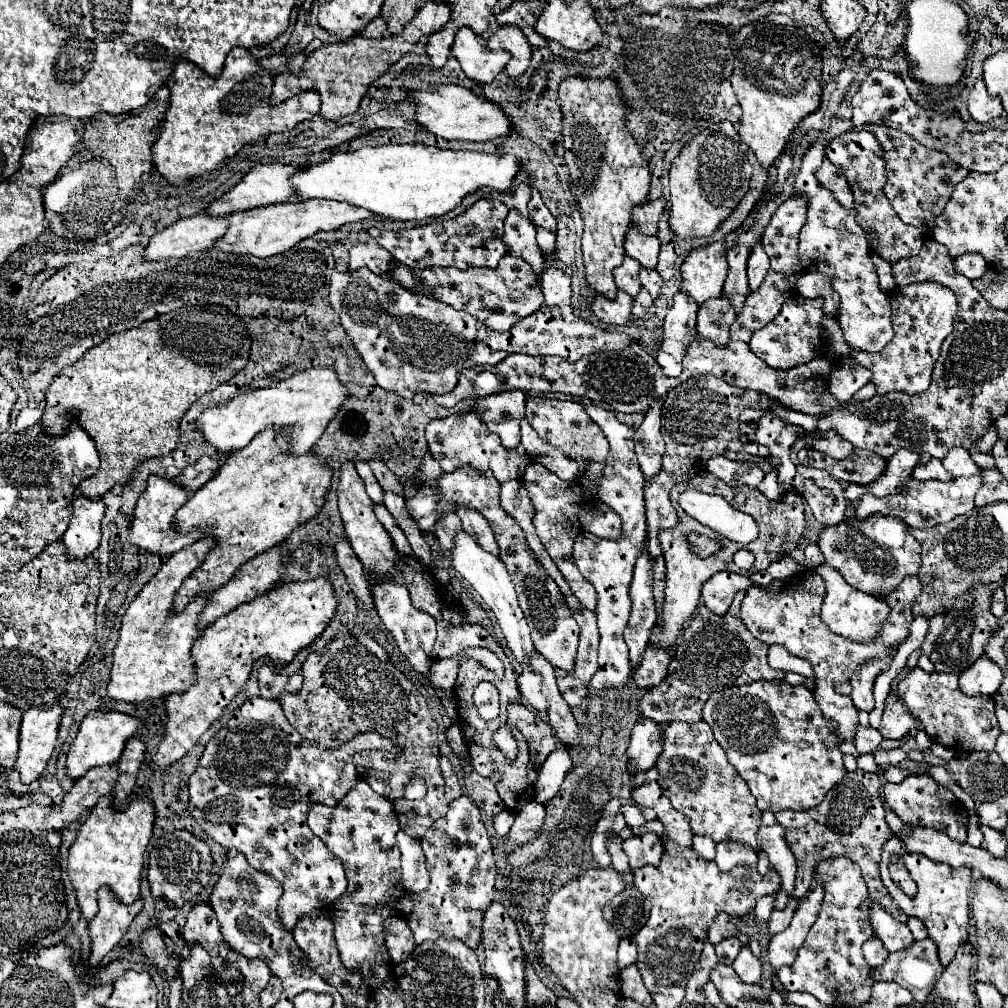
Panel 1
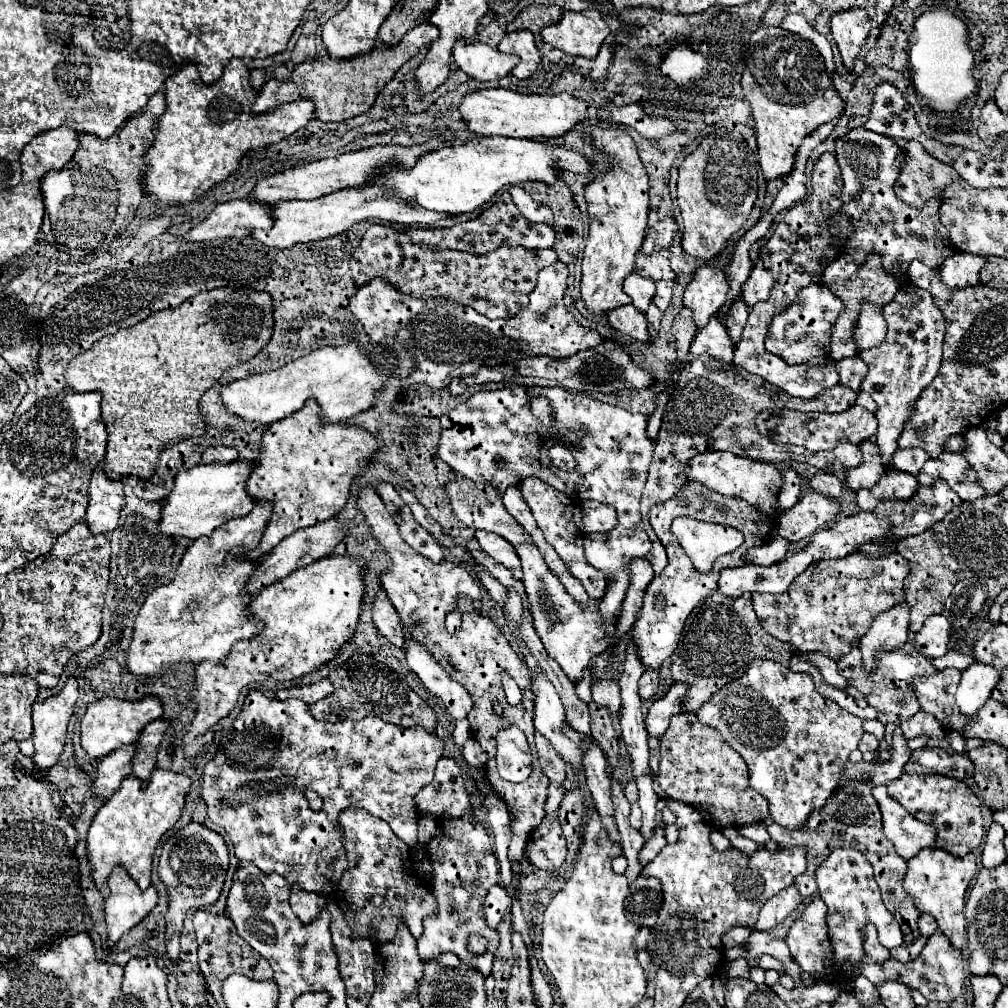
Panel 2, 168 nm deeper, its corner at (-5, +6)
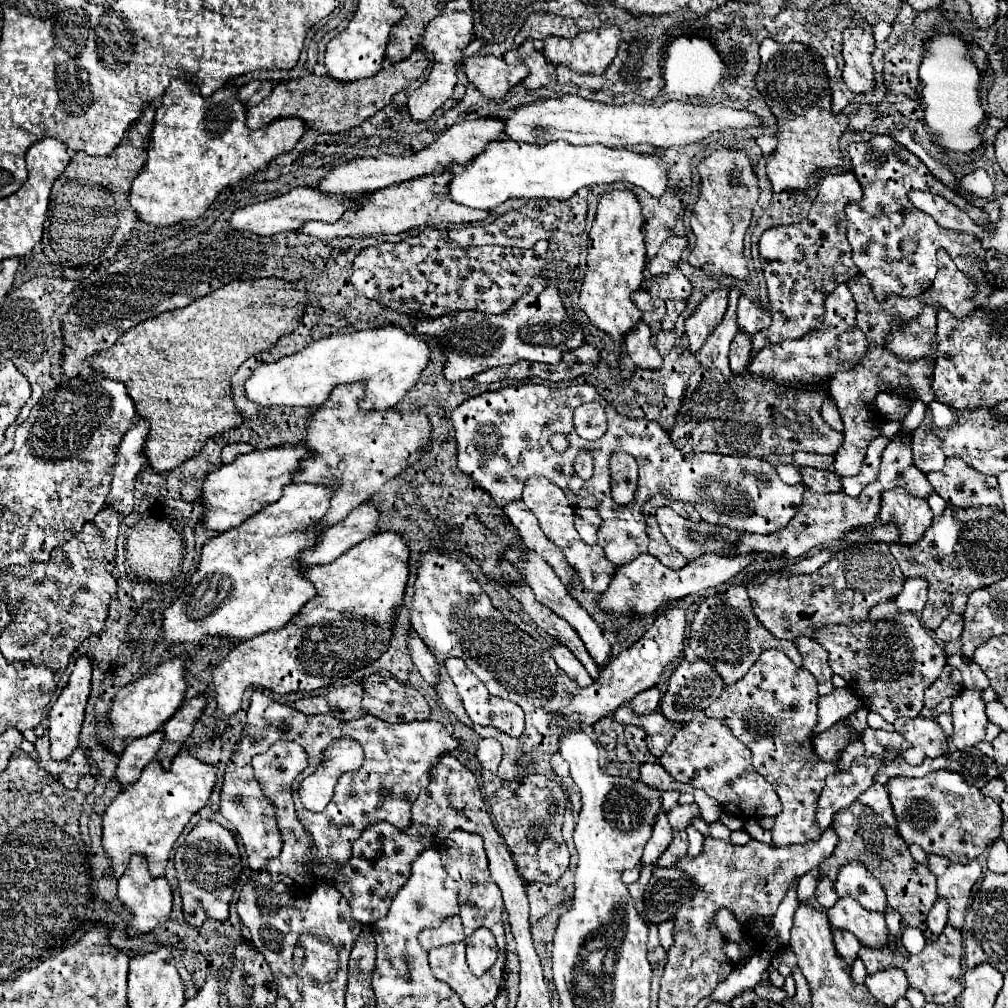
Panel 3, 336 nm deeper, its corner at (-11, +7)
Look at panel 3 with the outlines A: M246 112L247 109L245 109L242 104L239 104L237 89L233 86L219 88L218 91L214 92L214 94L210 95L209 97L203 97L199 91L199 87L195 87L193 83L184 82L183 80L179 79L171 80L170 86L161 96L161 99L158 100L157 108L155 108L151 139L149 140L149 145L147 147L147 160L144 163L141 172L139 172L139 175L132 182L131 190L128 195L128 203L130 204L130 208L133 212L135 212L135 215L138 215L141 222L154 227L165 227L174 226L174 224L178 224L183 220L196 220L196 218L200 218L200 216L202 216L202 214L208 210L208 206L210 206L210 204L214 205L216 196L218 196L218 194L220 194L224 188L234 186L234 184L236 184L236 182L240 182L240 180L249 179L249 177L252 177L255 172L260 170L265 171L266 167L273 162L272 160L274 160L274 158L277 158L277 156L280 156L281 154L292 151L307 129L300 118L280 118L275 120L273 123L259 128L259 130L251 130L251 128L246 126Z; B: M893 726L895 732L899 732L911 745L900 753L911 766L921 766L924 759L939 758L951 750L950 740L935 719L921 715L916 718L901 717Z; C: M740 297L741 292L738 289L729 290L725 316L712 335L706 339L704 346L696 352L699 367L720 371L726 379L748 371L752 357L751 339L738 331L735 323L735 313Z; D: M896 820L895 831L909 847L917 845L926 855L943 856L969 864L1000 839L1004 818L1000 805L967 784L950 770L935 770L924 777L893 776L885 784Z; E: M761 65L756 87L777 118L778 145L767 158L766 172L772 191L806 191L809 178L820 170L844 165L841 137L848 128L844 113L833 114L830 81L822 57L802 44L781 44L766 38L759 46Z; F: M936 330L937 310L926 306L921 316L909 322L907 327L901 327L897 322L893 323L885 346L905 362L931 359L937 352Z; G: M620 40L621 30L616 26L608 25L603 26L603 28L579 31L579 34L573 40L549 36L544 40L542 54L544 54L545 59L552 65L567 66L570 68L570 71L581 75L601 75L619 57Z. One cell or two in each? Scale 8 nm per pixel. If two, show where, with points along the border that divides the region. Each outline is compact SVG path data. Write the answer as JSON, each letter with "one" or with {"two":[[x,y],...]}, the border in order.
{"A":"one","B":"one","C":{"two":[[737,330],[728,351],[728,364],[733,374]]},"D":"one","E":"one","F":"one","G":"one"}

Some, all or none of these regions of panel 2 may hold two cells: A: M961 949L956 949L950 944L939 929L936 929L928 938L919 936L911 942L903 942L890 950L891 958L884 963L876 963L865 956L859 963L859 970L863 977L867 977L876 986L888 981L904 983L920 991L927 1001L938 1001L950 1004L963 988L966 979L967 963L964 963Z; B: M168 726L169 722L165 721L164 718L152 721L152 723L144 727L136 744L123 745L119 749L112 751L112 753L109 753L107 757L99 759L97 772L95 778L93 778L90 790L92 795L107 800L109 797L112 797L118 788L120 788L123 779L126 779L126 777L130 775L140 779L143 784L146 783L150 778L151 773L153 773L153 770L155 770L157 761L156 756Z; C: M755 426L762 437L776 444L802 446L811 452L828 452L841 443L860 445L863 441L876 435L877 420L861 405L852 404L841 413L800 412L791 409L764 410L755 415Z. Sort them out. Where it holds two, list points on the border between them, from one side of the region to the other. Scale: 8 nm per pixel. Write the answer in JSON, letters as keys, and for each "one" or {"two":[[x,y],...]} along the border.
{"A":{"two":[[927,938],[917,955],[910,960],[902,962],[896,958],[891,958]]},"B":{"two":[[135,744],[135,753],[131,761],[131,774]]},"C":"one"}

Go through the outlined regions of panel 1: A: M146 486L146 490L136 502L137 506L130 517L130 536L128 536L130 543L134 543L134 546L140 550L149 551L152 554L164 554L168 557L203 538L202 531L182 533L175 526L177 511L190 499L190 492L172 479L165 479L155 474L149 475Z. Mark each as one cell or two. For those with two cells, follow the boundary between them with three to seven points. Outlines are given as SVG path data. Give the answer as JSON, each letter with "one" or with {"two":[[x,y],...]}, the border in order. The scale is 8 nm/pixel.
{"A":"one"}

